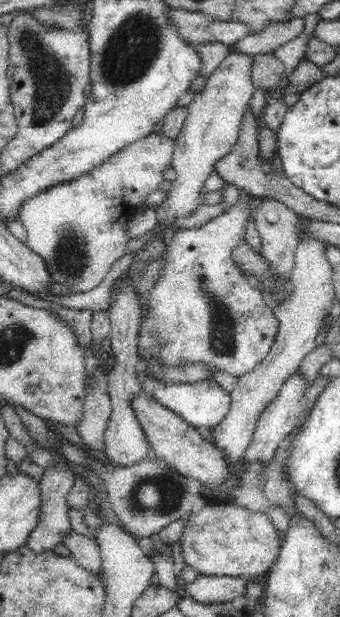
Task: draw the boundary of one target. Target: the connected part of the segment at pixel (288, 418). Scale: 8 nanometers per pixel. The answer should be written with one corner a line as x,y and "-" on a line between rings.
294,372
292,376
288,376
286,382
281,386
280,392
276,395
276,398
272,399
272,402
265,406
264,412
258,419
256,428
253,432
253,437
250,444
247,446
241,460
250,464
250,462
259,462
262,465
268,464
274,454
276,454
276,448
286,439
288,434
292,433
298,424
300,424
300,414
304,408
300,405
300,399
305,395
306,386
303,376
300,372

